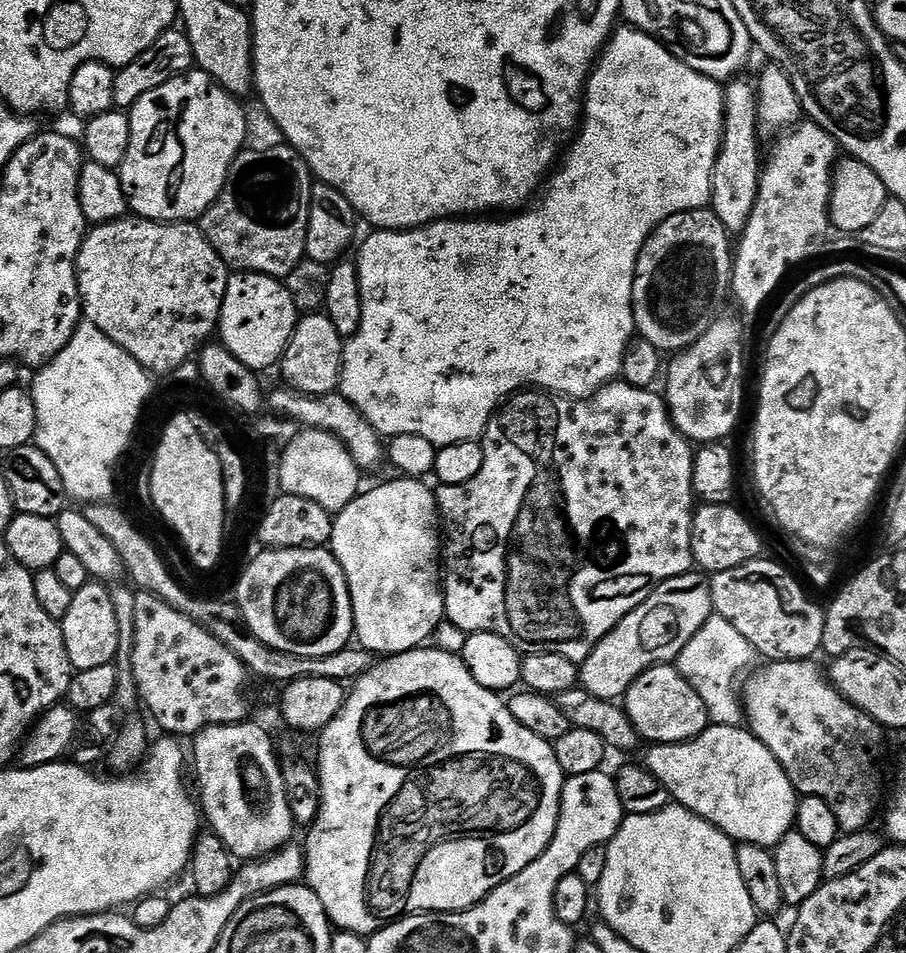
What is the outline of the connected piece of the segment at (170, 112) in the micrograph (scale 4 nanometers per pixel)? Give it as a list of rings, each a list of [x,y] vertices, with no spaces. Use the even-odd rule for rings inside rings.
[[[199,70],[170,78],[158,90],[142,94],[130,110],[130,150],[118,171],[128,207],[141,220],[196,222],[220,196],[234,158],[245,147],[248,116],[239,99],[210,74]]]

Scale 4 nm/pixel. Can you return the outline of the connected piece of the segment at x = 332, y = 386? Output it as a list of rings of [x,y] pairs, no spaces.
[[[304,314],[297,319],[296,333],[284,351],[279,371],[284,371],[287,387],[305,392],[307,396],[325,396],[340,388],[340,377],[344,375],[345,337],[338,334],[334,322],[327,314]]]

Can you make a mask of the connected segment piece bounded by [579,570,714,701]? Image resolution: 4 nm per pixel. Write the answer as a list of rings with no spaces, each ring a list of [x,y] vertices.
[[[693,570],[682,574],[678,578],[670,578],[666,582],[656,585],[652,589],[650,598],[642,602],[610,634],[603,636],[594,646],[594,650],[584,659],[583,664],[579,665],[579,683],[591,696],[597,696],[603,700],[619,701],[627,692],[628,687],[646,670],[650,670],[655,664],[672,664],[682,654],[682,650],[706,626],[706,622],[714,615],[712,606],[712,585],[699,571]]]

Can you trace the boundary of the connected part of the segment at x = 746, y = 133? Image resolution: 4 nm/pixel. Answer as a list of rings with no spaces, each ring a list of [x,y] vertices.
[[[733,78],[727,81],[724,88],[724,136],[720,139],[720,153],[714,166],[714,178],[712,179],[711,211],[726,226],[729,234],[739,234],[746,230],[750,222],[750,214],[754,210],[754,202],[758,198],[760,189],[760,173],[762,171],[762,156],[760,160],[760,118],[758,110],[760,106],[760,93],[757,85],[745,78]]]

